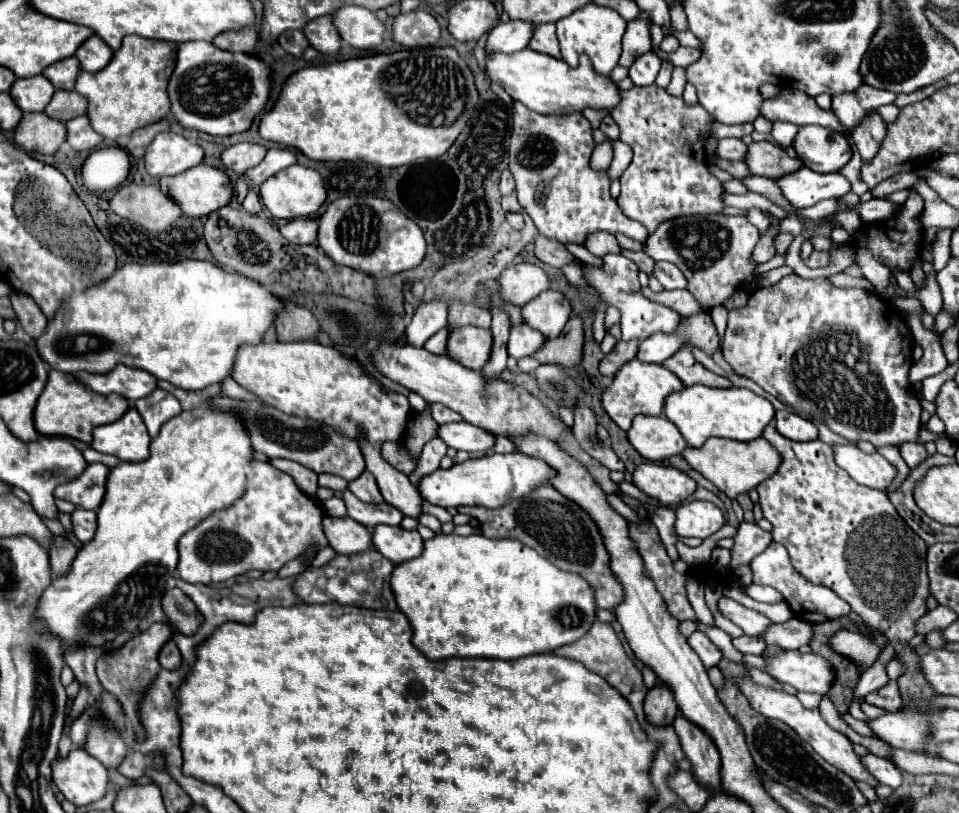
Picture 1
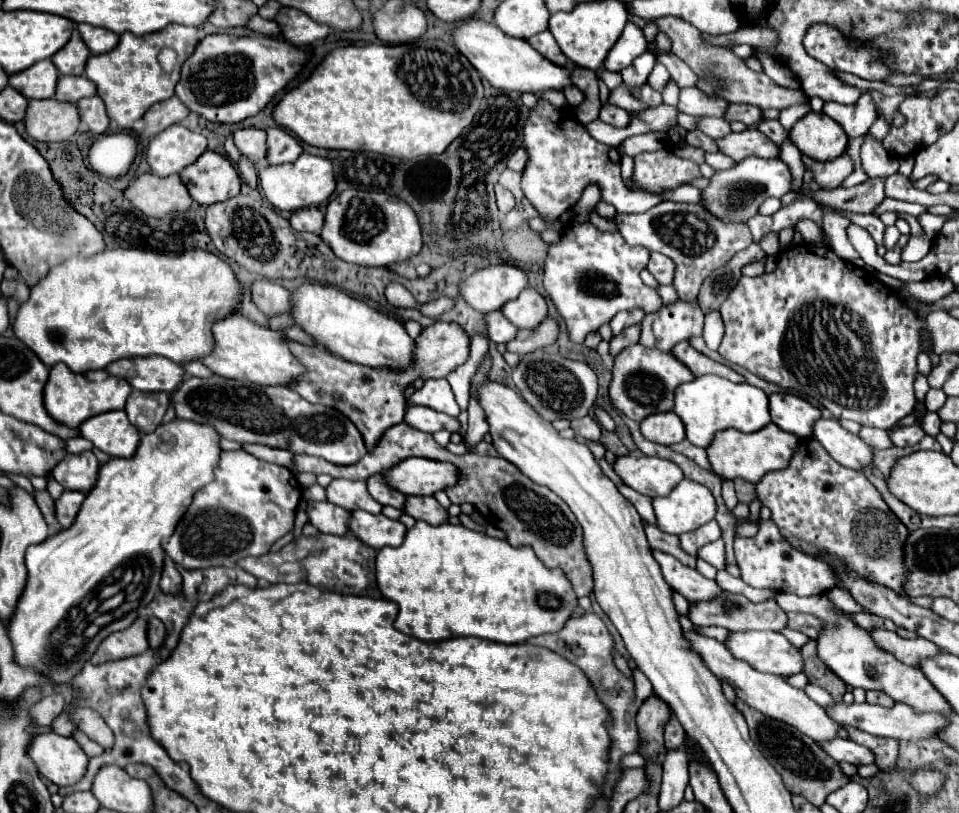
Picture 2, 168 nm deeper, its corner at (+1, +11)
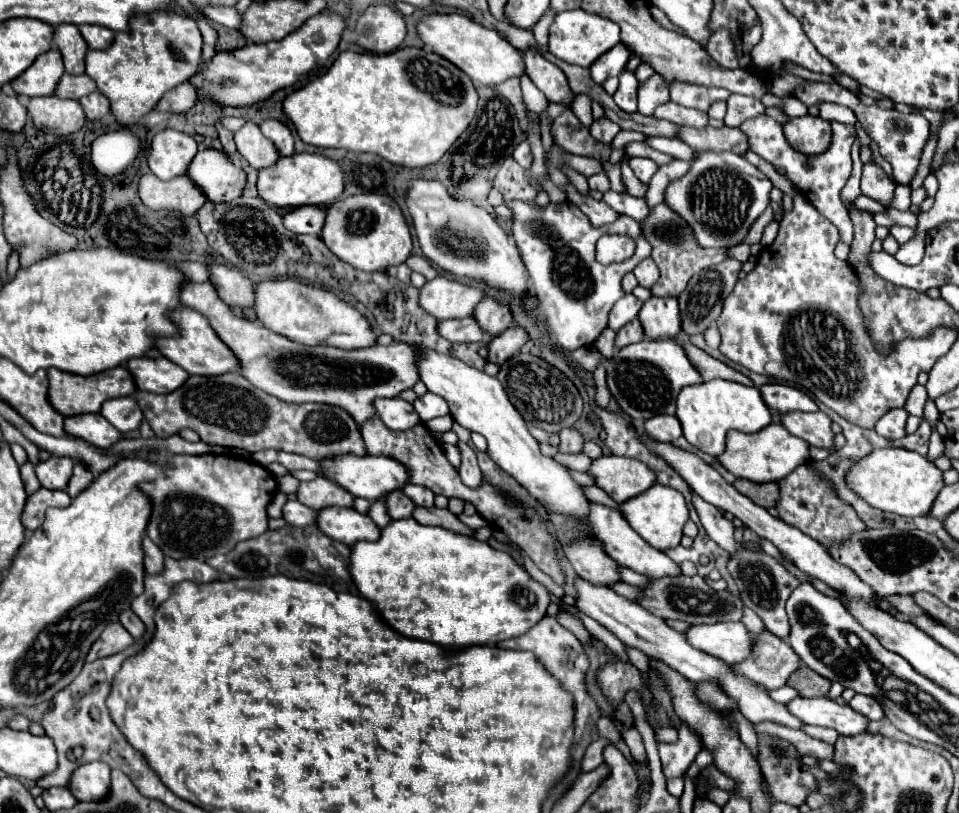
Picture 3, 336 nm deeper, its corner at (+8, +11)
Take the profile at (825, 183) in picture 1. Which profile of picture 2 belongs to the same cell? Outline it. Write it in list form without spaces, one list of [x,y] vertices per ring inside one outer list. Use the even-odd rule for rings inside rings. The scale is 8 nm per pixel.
[[[747,156],[745,160],[735,164],[735,168],[717,170],[711,176],[709,186],[703,188],[701,204],[713,216],[719,216],[719,220],[737,224],[737,222],[747,222],[749,218],[753,218],[765,198],[781,198],[789,190],[791,190],[791,172],[781,158],[763,160],[763,158]]]

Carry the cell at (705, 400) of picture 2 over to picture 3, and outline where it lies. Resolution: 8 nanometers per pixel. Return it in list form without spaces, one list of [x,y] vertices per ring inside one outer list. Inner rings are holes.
[[[714,378],[712,382],[702,382],[696,386],[686,386],[678,394],[676,418],[682,424],[684,438],[698,450],[712,456],[724,452],[724,436],[728,430],[734,428],[740,432],[758,432],[772,422],[772,414],[762,402],[758,388],[724,382],[722,378]]]

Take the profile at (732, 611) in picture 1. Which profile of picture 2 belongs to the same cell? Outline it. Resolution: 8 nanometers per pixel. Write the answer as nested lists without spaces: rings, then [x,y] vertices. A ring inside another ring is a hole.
[[[653,550],[653,558],[661,566],[661,574],[665,582],[683,594],[687,600],[713,600],[721,594],[721,588],[715,580],[709,580],[701,576],[695,568],[689,568],[681,564],[671,554],[665,554],[661,550]]]

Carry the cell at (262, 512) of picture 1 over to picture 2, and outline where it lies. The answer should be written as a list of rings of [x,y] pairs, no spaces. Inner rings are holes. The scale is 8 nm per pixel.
[[[245,450],[221,452],[219,464],[215,466],[215,480],[195,492],[193,502],[179,520],[175,532],[163,540],[163,550],[175,564],[183,568],[209,568],[209,566],[233,566],[237,560],[247,556],[261,556],[271,550],[271,546],[293,530],[295,508],[301,500],[301,486],[289,468],[263,462]]]

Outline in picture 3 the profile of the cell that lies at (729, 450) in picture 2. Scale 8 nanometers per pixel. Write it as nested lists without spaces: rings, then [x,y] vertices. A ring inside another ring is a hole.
[[[772,422],[754,434],[742,434],[736,430],[728,432],[726,450],[718,456],[718,462],[728,472],[732,472],[736,478],[744,478],[750,482],[778,482],[804,460],[810,460],[808,444],[804,444],[804,440],[800,440],[798,436],[792,436],[780,422]]]

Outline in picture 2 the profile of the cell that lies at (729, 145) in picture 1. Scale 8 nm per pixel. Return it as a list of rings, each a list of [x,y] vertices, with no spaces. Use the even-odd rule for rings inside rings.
[[[701,118],[701,120],[697,122],[697,128],[699,128],[701,132],[705,132],[707,136],[711,136],[713,140],[715,140],[715,138],[723,138],[723,136],[727,136],[727,134],[731,132],[729,122],[723,120],[723,118]]]

